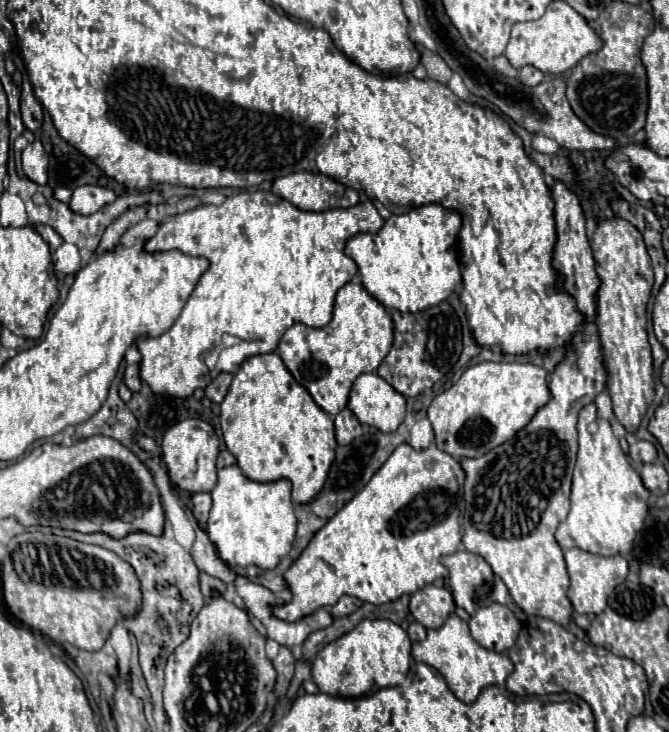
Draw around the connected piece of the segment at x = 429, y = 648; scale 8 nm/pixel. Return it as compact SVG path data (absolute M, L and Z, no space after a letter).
M450 615L440 629L428 629L426 639L412 645L412 659L416 663L426 663L438 669L450 685L452 693L466 703L472 703L484 687L504 685L506 677L514 671L510 657L506 653L496 653L478 645L470 635L468 623L458 615Z

